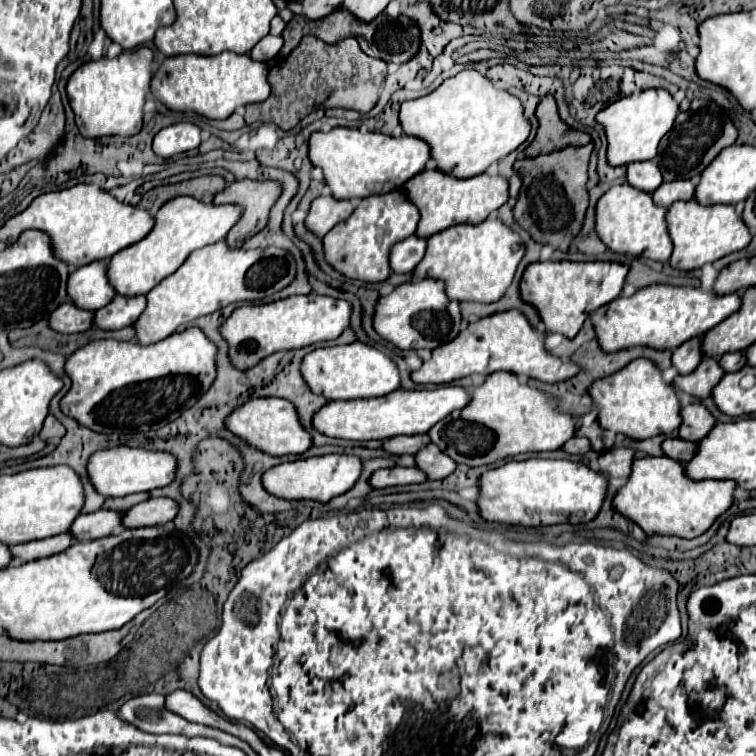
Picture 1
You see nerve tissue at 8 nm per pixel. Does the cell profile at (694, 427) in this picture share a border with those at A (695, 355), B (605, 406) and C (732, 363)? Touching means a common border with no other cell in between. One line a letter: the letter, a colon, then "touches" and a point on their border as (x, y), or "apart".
A: apart
B: touches (681, 418)
C: apart

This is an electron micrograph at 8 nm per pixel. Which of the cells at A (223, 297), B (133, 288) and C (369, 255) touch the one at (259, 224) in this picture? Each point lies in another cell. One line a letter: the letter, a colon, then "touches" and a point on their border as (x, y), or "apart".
A: touches (229, 245)
B: touches (238, 219)
C: apart

